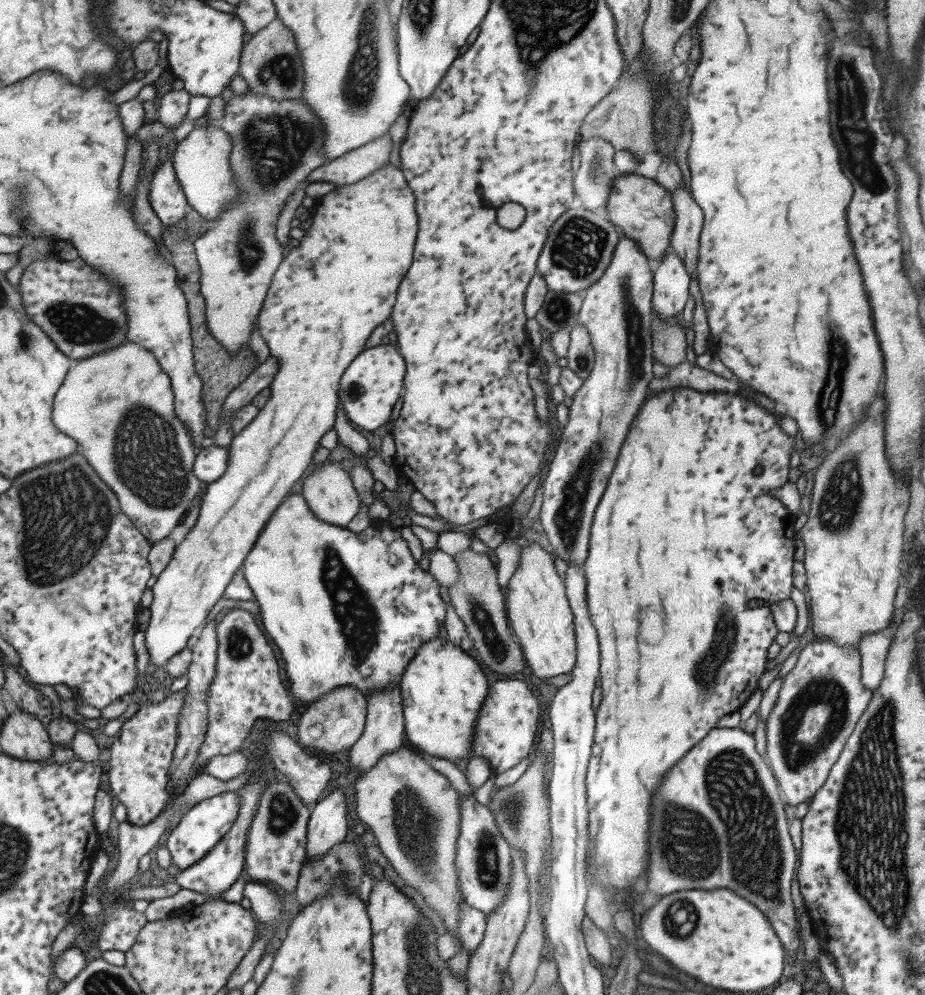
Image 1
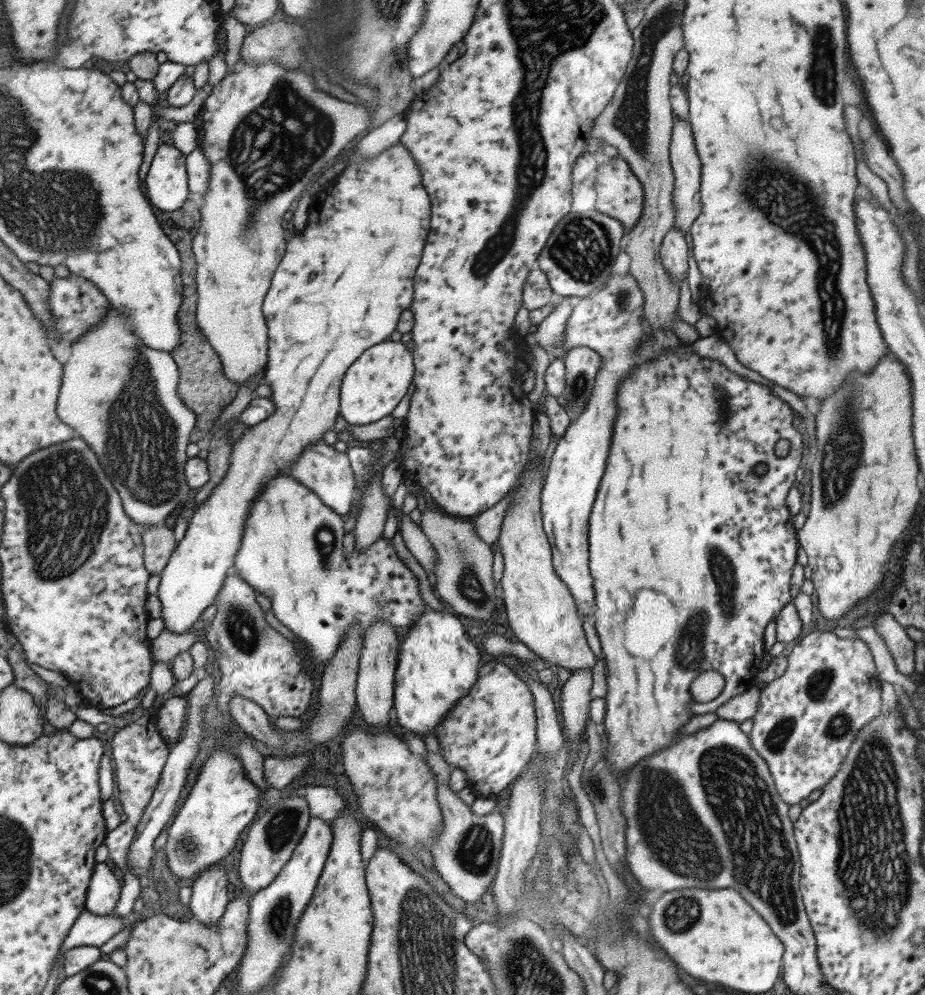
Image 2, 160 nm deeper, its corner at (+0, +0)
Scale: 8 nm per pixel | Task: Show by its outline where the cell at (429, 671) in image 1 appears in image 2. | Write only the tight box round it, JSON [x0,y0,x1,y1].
[393,607,479,738]

